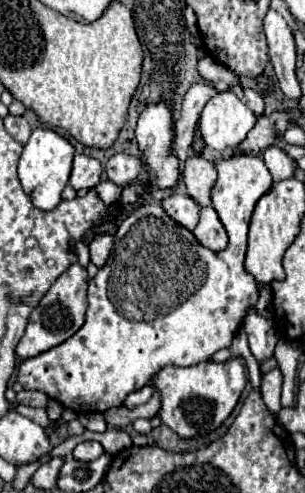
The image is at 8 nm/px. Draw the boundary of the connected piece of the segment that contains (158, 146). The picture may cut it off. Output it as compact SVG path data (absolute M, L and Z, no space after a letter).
M166 104L148 106L136 126L136 140L148 168L146 182L168 188L178 182L178 160L172 154L172 112Z

